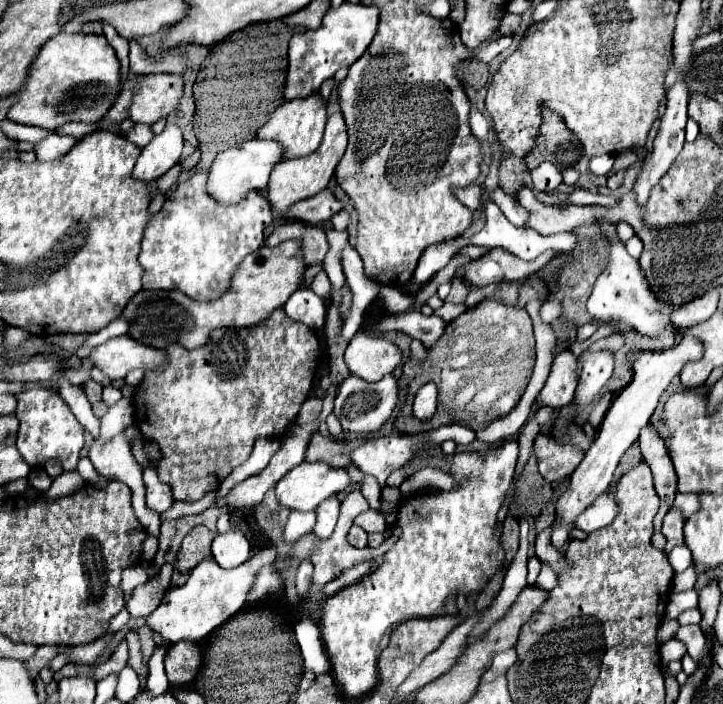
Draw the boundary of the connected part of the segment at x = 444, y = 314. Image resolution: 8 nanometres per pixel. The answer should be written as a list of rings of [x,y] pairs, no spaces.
[[[445,302],[442,307],[434,310],[434,314],[439,317],[442,317],[444,321],[446,321],[446,323],[449,323],[465,311],[466,307],[463,304],[455,305]]]

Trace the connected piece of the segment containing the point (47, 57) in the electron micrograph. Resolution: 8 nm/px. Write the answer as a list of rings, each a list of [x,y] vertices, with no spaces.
[[[58,33],[52,37],[42,51],[38,53],[36,61],[30,67],[28,81],[24,89],[20,91],[22,99],[10,107],[8,119],[22,123],[22,125],[34,125],[42,129],[58,129],[64,123],[70,121],[82,121],[82,123],[98,123],[108,109],[116,103],[120,95],[120,61],[116,57],[116,51],[108,45],[104,35],[68,35]]]

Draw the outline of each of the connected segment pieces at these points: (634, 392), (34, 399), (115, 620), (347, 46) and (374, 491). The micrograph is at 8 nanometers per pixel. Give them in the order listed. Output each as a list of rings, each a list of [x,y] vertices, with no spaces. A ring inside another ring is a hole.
[[[684,337],[676,347],[672,347],[670,351],[660,351],[660,353],[634,353],[632,361],[634,361],[634,379],[630,381],[630,385],[614,399],[612,407],[608,409],[602,425],[598,427],[598,433],[594,437],[592,447],[586,451],[586,457],[582,459],[582,463],[576,467],[576,471],[570,477],[570,485],[568,489],[560,495],[558,503],[556,503],[556,521],[552,525],[552,535],[550,535],[550,543],[556,549],[562,549],[568,541],[570,541],[570,529],[572,523],[576,521],[576,517],[592,505],[592,501],[604,493],[614,477],[614,469],[620,461],[620,457],[624,455],[624,451],[638,439],[640,429],[648,425],[658,399],[662,395],[662,391],[670,385],[670,381],[680,373],[682,365],[686,361],[696,361],[700,359],[702,353],[702,345],[700,341],[696,341],[694,337]]]
[[[28,383],[20,393],[16,393],[16,419],[20,421],[20,431],[16,439],[18,451],[24,459],[32,465],[44,465],[46,461],[54,459],[62,465],[64,471],[72,471],[80,459],[80,449],[84,447],[84,427],[78,423],[70,407],[62,401],[62,397],[50,389],[42,387],[40,383]]]
[[[122,609],[116,617],[112,617],[112,619],[106,623],[106,631],[104,631],[104,635],[110,635],[110,633],[116,633],[118,629],[122,629],[122,627],[128,623],[128,619],[130,619],[128,611]]]
[[[344,3],[338,9],[328,9],[318,29],[296,33],[290,41],[288,49],[288,77],[284,97],[286,101],[296,97],[308,97],[310,93],[318,91],[322,81],[334,77],[340,67],[350,67],[372,43],[380,21],[380,11],[374,5],[354,5]]]
[[[365,474],[361,493],[368,499],[372,509],[376,509],[376,511],[382,509],[382,503],[380,503],[380,485],[378,485],[378,481],[373,476]]]

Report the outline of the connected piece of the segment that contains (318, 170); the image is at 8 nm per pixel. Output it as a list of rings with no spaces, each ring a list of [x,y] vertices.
[[[334,113],[334,115],[328,117],[324,141],[314,153],[310,153],[306,157],[282,161],[272,171],[272,177],[270,177],[270,183],[268,183],[268,199],[270,199],[272,207],[276,207],[276,211],[280,211],[280,213],[286,213],[290,205],[294,205],[294,203],[298,203],[302,199],[314,197],[316,193],[326,189],[332,175],[334,175],[334,169],[336,169],[340,157],[344,155],[346,143],[348,143],[348,133],[346,133],[344,117],[342,117],[342,113]]]

